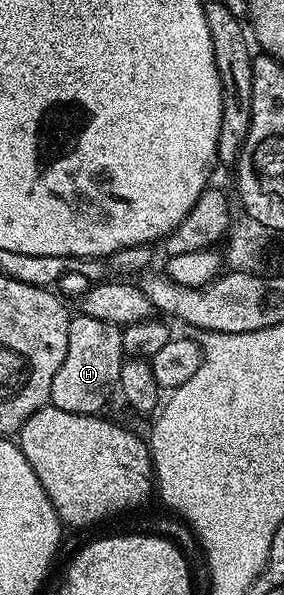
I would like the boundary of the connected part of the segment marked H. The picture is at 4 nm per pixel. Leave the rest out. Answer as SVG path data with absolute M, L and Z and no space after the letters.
M83 315L73 316L68 323L66 359L62 359L62 367L58 367L54 383L50 383L50 404L71 413L99 414L112 393L114 397L117 392L120 368L125 359L121 326L102 323L102 319L90 319Z

